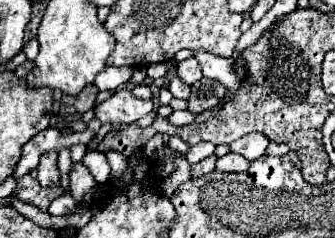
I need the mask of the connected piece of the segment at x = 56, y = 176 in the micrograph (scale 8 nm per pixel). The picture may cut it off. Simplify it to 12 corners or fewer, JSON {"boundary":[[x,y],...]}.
{"boundary":[[44,153],[36,169],[42,187],[58,185],[58,153]]}

